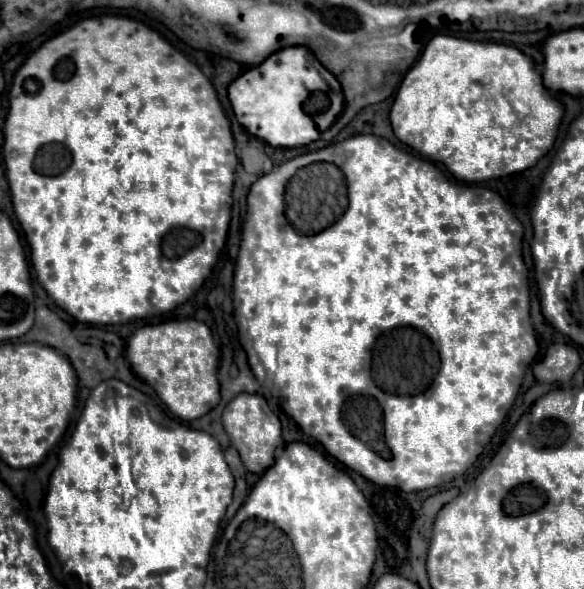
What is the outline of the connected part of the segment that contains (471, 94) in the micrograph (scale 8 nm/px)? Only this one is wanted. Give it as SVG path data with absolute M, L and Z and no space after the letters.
M435 35L419 61L405 75L391 107L391 127L399 141L421 155L443 163L453 177L467 183L499 179L533 167L555 143L563 105L547 93L535 61L503 43L479 43L451 35Z

